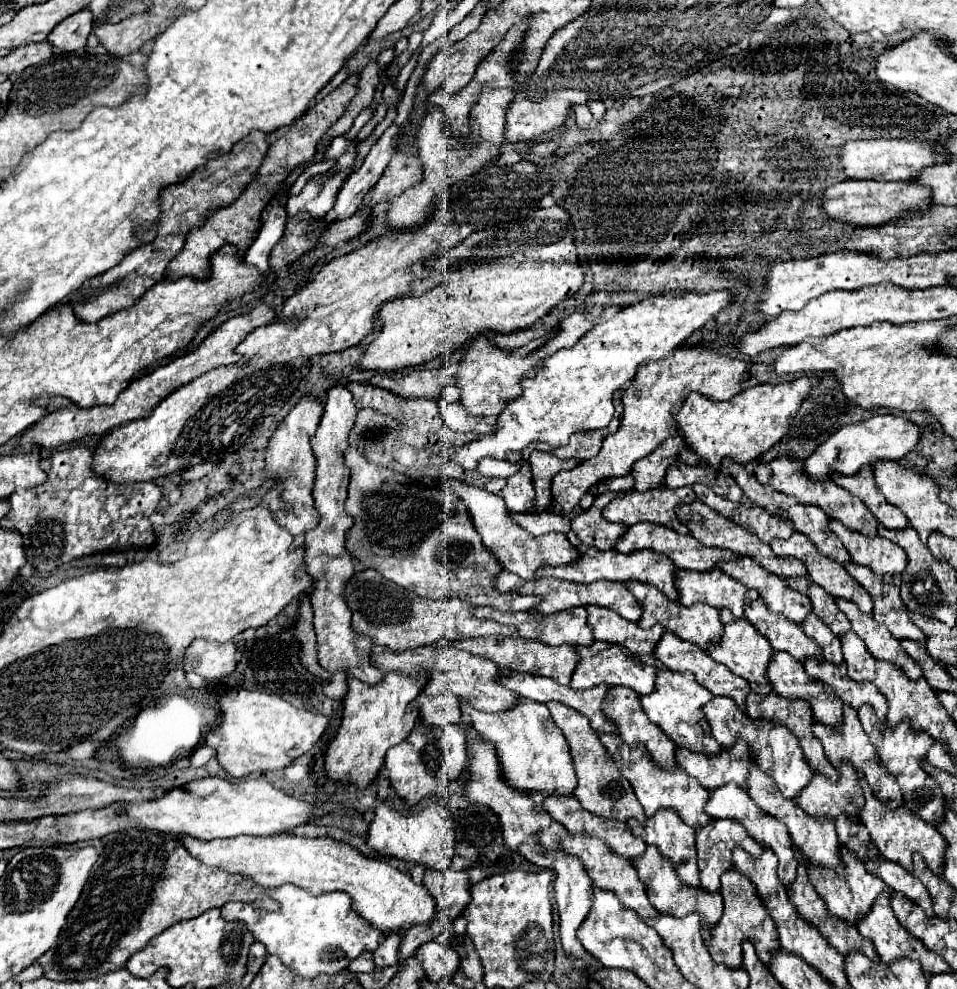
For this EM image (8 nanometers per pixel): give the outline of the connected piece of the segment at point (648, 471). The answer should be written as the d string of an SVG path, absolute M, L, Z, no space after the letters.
M679 435L665 439L653 453L647 457L635 461L633 465L633 477L635 477L635 489L647 491L661 485L665 471L675 463L687 463L695 465L695 453L691 453Z

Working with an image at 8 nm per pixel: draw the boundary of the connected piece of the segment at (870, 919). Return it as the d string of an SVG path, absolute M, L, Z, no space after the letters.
M879 897L871 907L871 913L863 917L863 925L859 925L859 933L875 945L881 961L885 965L899 961L903 957L915 959L921 963L925 973L933 973L931 969L931 951L925 949L893 915L891 903L887 897Z

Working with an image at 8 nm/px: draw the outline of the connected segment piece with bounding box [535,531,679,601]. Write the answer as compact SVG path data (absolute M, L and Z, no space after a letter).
M569 531L567 533L569 541L579 549L581 557L579 561L565 565L565 567L547 567L547 569L539 569L539 573L535 577L559 577L565 581L575 581L575 583L591 583L591 581L641 581L641 583L649 583L655 585L659 591L663 591L671 601L679 601L679 589L675 585L677 581L677 569L673 565L673 561L669 557L665 557L663 553L655 553L651 549L645 551L635 551L635 553L617 553L611 549L611 553L599 553L599 549L591 549L589 545L583 545L579 541L579 537Z

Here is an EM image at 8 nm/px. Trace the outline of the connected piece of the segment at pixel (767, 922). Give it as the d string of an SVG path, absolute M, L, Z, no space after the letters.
M729 869L727 873L723 873L721 877L721 889L719 893L723 895L725 901L725 911L721 921L717 923L717 927L713 929L713 935L707 939L707 949L711 951L711 957L717 963L725 963L731 969L737 969L743 961L743 953L741 953L741 941L749 939L755 949L757 949L757 957L769 965L773 959L773 951L779 951L779 937L777 937L777 929L775 923L771 921L767 909L763 909L763 903L759 901L755 887L737 871L737 869Z

